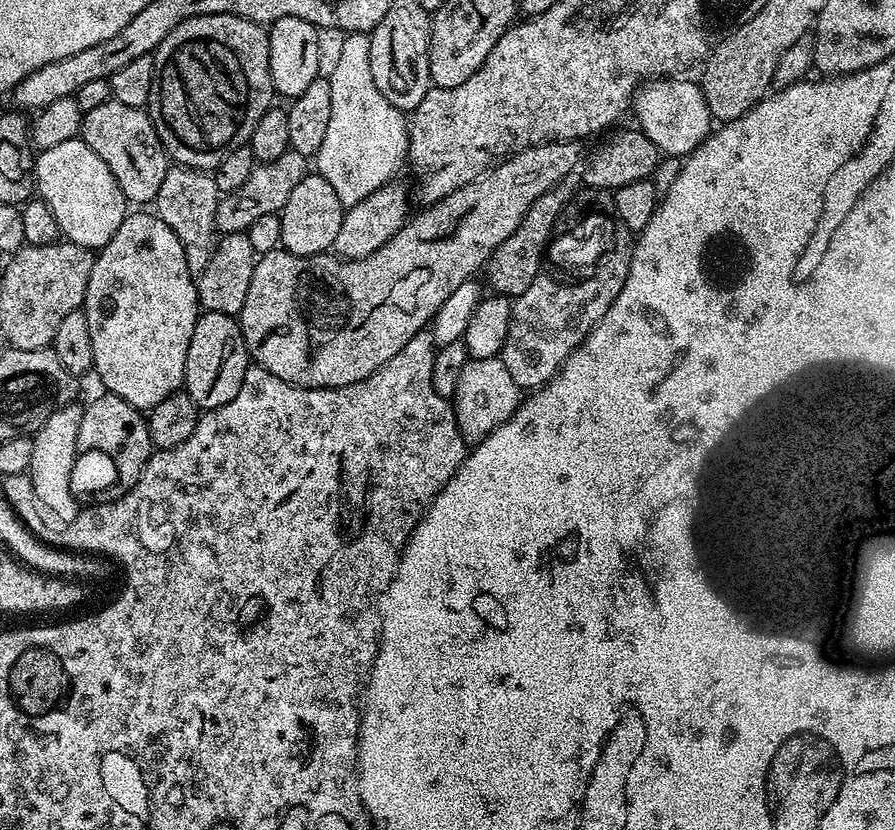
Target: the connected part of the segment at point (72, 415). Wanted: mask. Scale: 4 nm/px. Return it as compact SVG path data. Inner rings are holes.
M79 403L67 404L54 410L46 422L32 436L34 458L30 458L27 473L34 486L34 500L48 512L53 512L60 519L61 525L68 524L76 517L78 496L72 492L70 474L78 455L78 426L82 422L83 407Z

